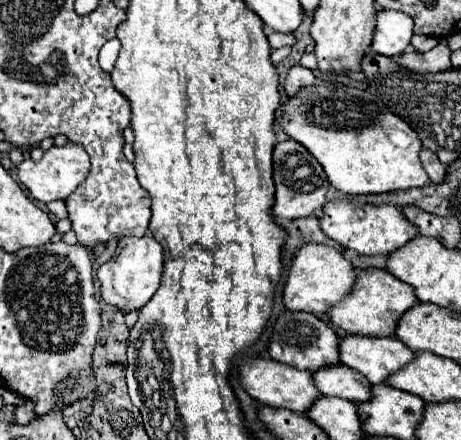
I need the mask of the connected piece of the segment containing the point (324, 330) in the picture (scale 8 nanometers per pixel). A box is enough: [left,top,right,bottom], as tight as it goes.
[268,311,340,371]

